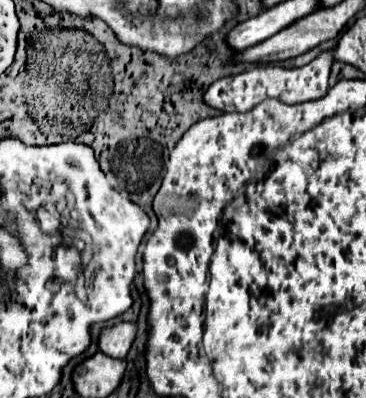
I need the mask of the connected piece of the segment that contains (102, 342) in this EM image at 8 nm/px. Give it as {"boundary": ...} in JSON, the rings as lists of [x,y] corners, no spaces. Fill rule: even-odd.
{"boundary":[[[116,323],[112,327],[104,327],[100,329],[100,335],[96,339],[98,351],[114,359],[124,359],[124,353],[128,353],[134,335],[136,335],[136,325],[132,323]]]}

